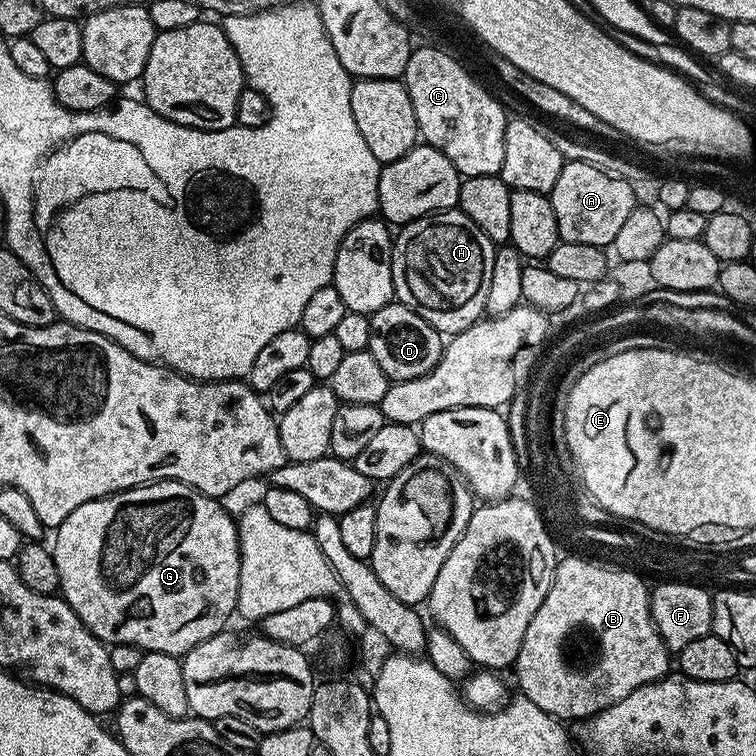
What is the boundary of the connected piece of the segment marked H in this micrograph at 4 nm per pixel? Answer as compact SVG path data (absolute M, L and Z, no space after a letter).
M459 210L433 212L431 216L423 216L417 220L412 220L410 223L403 225L395 233L392 242L392 277L394 278L395 299L410 310L414 310L414 314L421 316L427 324L434 326L437 332L443 334L445 337L451 338L457 336L462 330L474 326L485 315L486 294L490 290L490 274L494 270L494 254L496 250L497 245L493 244L490 238L486 238L486 234L482 234L482 230L478 230L478 226L474 226L474 222L470 222L470 218L465 212Z

